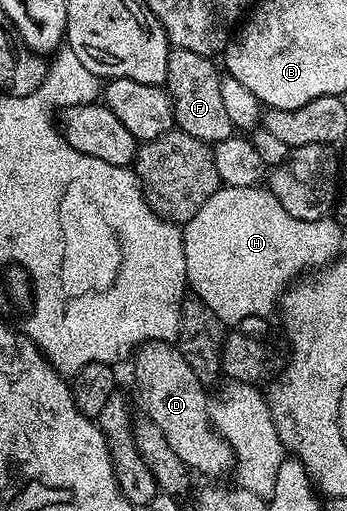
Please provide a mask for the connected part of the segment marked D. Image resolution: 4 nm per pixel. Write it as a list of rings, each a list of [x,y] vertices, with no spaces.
[[[144,342],[137,347],[134,358],[134,378],[138,381],[138,394],[142,397],[145,417],[154,421],[156,428],[164,432],[168,444],[172,444],[172,452],[184,460],[191,471],[207,474],[210,480],[218,480],[221,474],[228,475],[235,469],[233,448],[217,433],[211,425],[211,399],[206,399],[207,387],[202,379],[192,372],[188,360],[184,360],[182,351],[177,345],[168,342]]]

